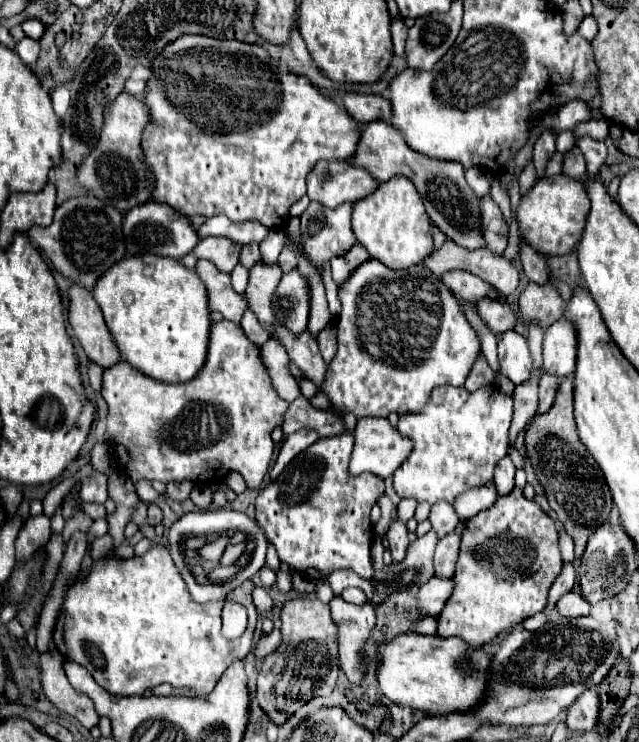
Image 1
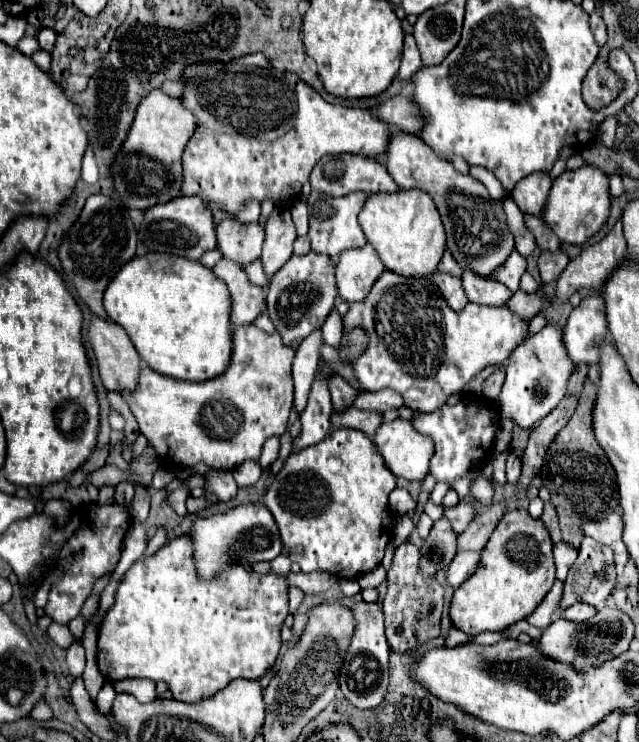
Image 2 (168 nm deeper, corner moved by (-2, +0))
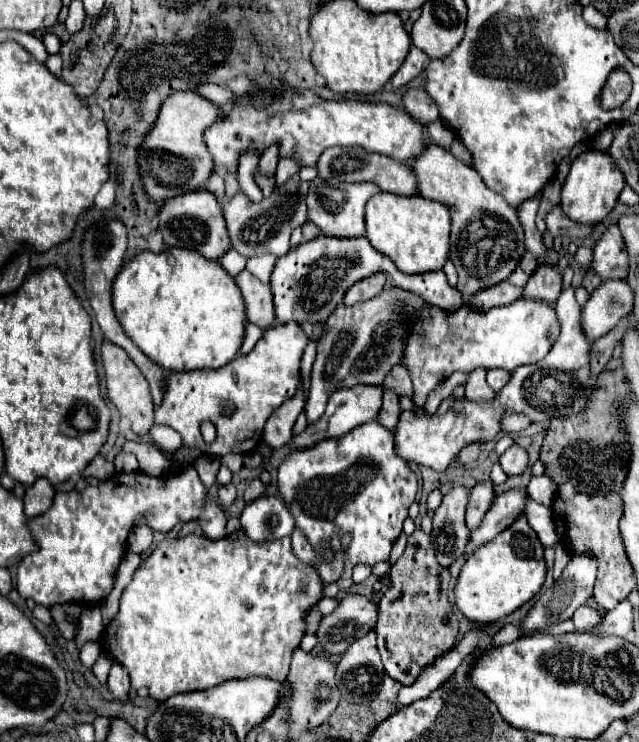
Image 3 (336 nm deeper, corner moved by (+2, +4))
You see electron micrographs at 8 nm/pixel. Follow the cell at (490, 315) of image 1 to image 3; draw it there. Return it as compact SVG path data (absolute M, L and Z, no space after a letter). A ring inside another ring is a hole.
M542 264L528 280L524 288L524 298L530 296L530 298L546 300L546 302L556 302L560 292L562 292L562 274L558 266Z

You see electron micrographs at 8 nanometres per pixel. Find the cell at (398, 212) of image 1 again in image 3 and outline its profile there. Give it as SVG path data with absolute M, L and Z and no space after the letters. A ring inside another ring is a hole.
M382 192L382 194L376 194L368 200L366 204L366 236L368 240L372 242L372 246L376 250L380 250L382 254L386 254L404 274L422 274L422 272L436 272L436 270L442 270L444 262L448 260L448 252L450 252L450 212L446 206L442 206L440 202L430 202L422 196L396 196L396 194L390 194L390 192Z

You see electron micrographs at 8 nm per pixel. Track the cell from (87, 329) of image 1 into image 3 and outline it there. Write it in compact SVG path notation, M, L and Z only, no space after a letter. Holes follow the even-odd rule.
M110 342L102 346L102 362L104 362L104 370L106 370L106 386L108 386L110 400L116 404L120 414L130 420L130 428L134 430L134 434L146 436L150 432L150 428L154 426L154 404L152 404L150 386L148 386L144 374L128 358L128 354L124 354L124 350L120 350L118 346L112 346Z

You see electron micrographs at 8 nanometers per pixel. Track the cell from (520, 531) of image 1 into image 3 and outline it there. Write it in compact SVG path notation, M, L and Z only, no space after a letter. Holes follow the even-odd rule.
M520 516L510 528L500 532L492 542L480 546L474 554L468 556L462 572L458 576L456 604L460 612L472 622L496 622L522 604L536 596L546 578L546 562L542 554L544 546L540 544L536 532L528 524L526 516Z

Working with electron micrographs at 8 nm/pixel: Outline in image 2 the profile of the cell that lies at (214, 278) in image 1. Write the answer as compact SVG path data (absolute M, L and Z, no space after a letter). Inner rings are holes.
M220 260L212 272L226 282L228 290L230 290L230 298L232 298L232 312L230 312L230 320L234 326L240 324L252 324L256 320L256 316L262 312L262 304L264 304L264 288L260 286L252 286L244 274L244 270L232 262L224 262Z

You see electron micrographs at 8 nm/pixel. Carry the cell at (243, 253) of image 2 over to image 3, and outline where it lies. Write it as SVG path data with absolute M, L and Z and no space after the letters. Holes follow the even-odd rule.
M294 174L282 186L274 186L274 192L268 198L262 198L260 202L252 202L244 192L236 192L222 206L228 232L232 238L232 248L246 258L252 258L256 254L284 256L290 250L292 230L308 222L308 208L306 208L308 188L310 182L304 182L298 174Z

